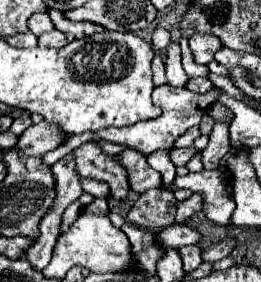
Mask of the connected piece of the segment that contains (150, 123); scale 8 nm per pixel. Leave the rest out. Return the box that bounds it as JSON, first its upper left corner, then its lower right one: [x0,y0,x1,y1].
[43,86,223,164]

